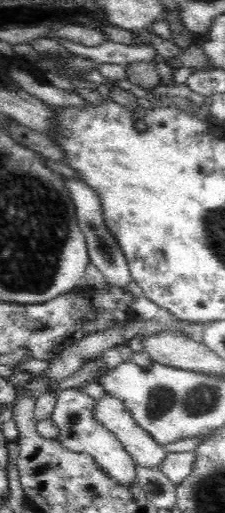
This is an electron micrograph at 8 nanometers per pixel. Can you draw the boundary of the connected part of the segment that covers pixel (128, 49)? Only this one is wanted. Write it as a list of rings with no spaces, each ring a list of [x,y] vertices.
[[[47,35],[47,37],[65,47],[72,54],[83,56],[97,64],[113,63],[113,65],[127,66],[137,61],[152,61],[157,54],[156,49],[151,45],[135,47],[107,40],[100,45],[89,47],[58,36]]]

